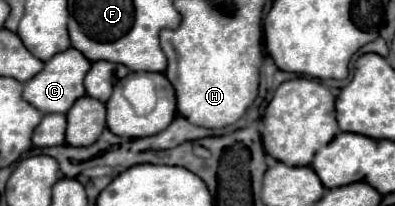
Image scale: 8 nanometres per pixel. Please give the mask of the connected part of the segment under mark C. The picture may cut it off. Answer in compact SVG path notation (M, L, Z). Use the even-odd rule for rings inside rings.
M69 47L67 51L61 51L49 61L45 61L43 71L23 85L23 99L33 107L37 107L41 113L67 113L71 105L85 95L83 79L89 67L91 61L85 59L85 55L81 55L81 51L77 51L75 47Z

